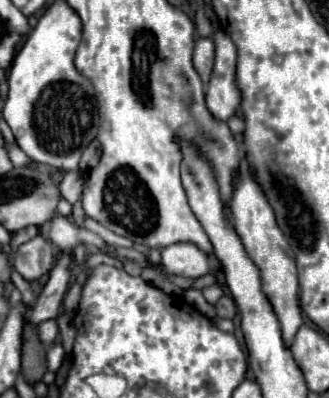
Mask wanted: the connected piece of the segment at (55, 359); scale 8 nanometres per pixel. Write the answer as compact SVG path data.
M60 343L52 345L52 347L48 349L48 371L54 373L54 371L60 367L62 359L64 359L64 349L62 349L62 345L60 345Z

